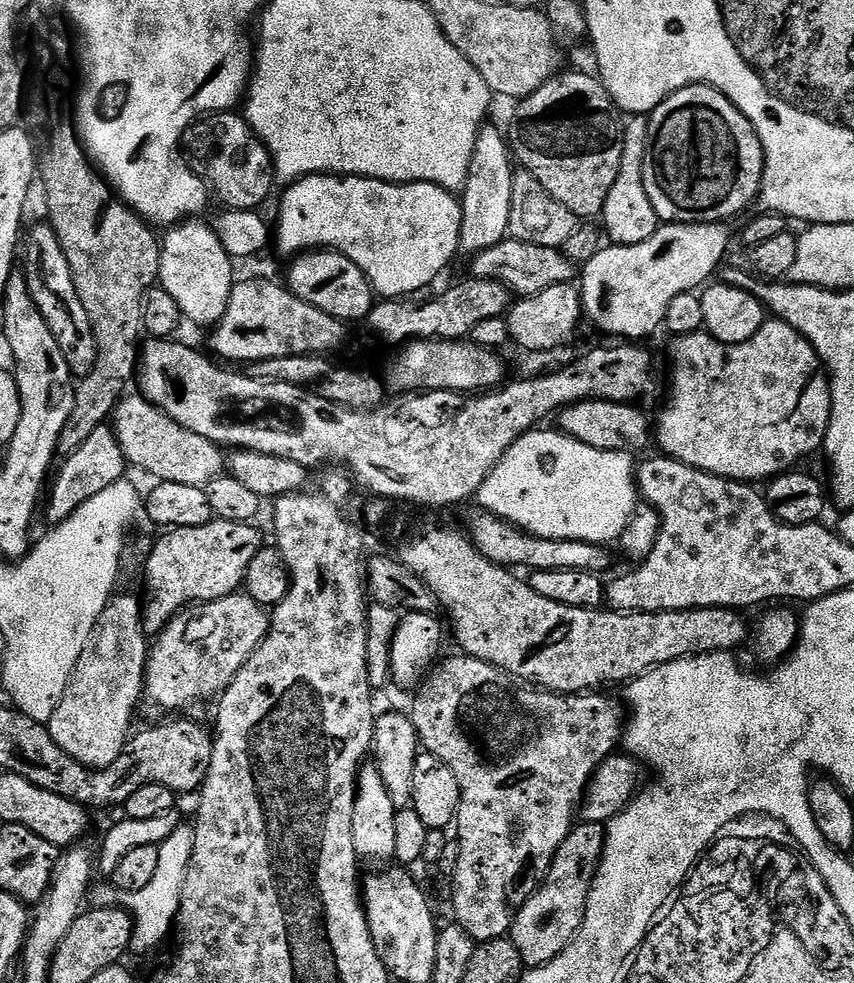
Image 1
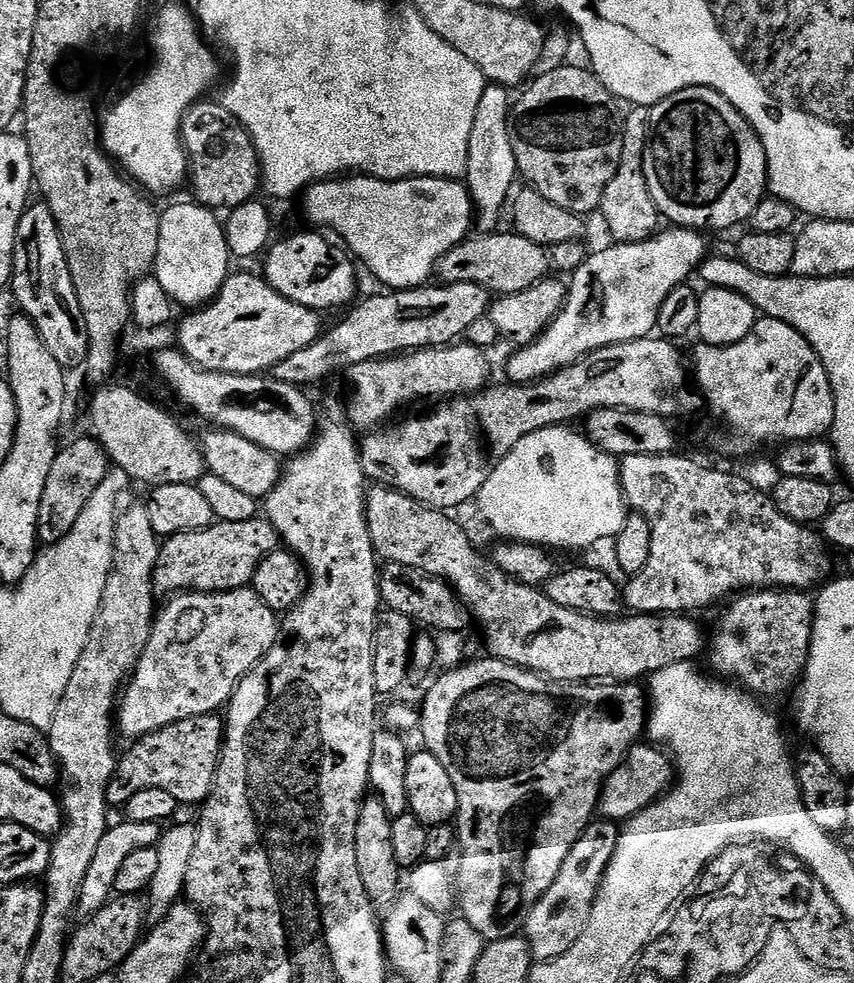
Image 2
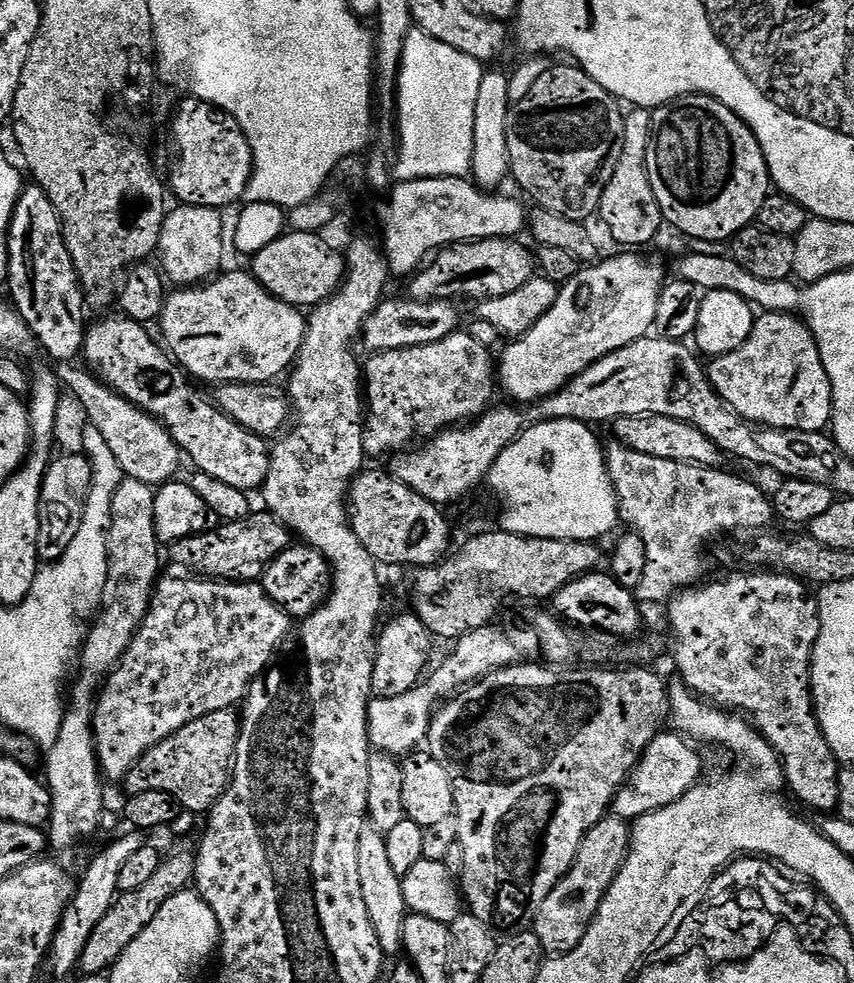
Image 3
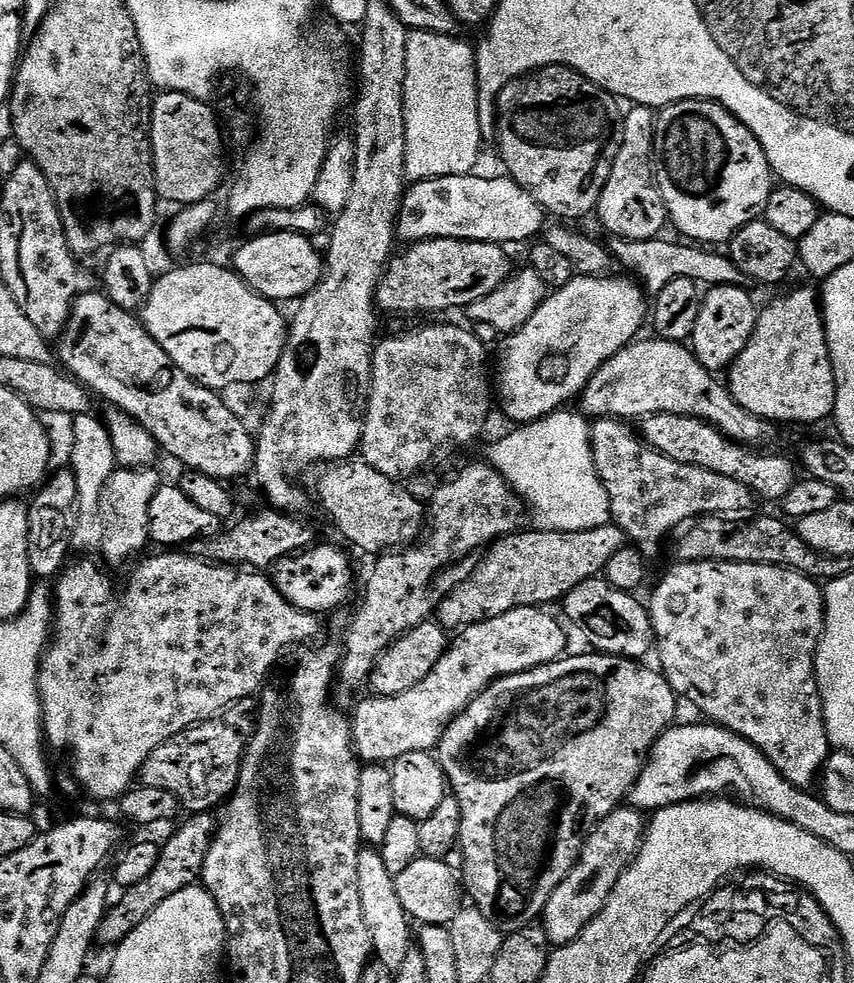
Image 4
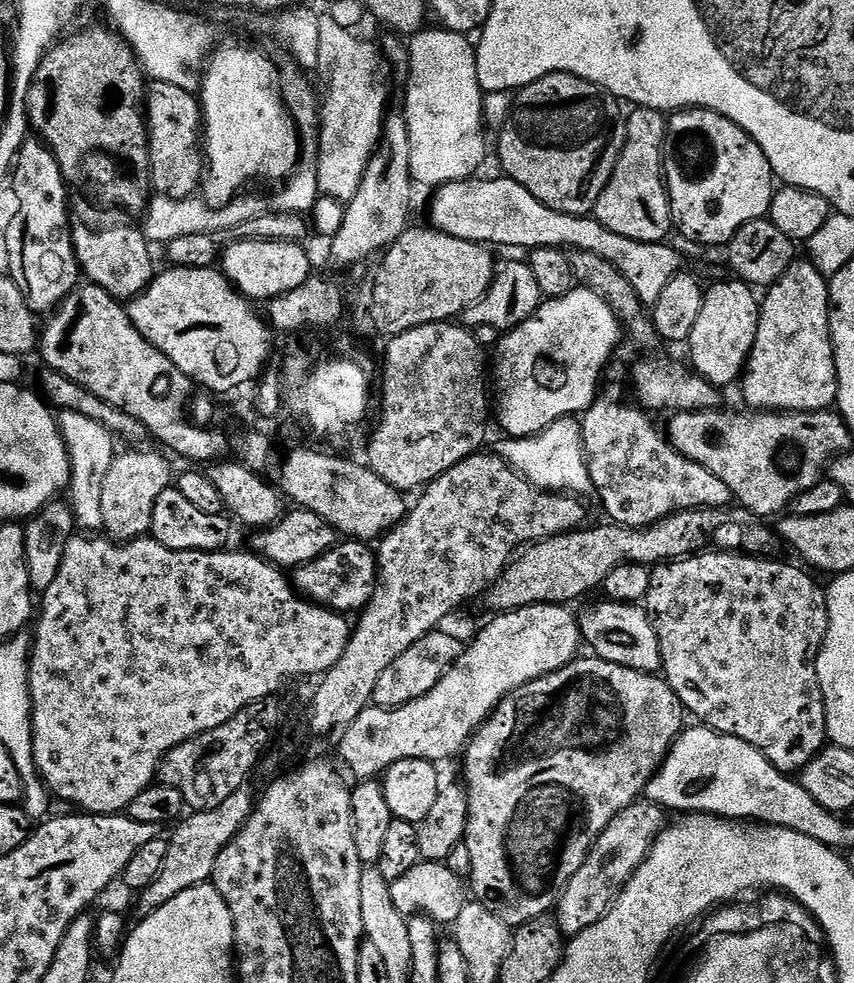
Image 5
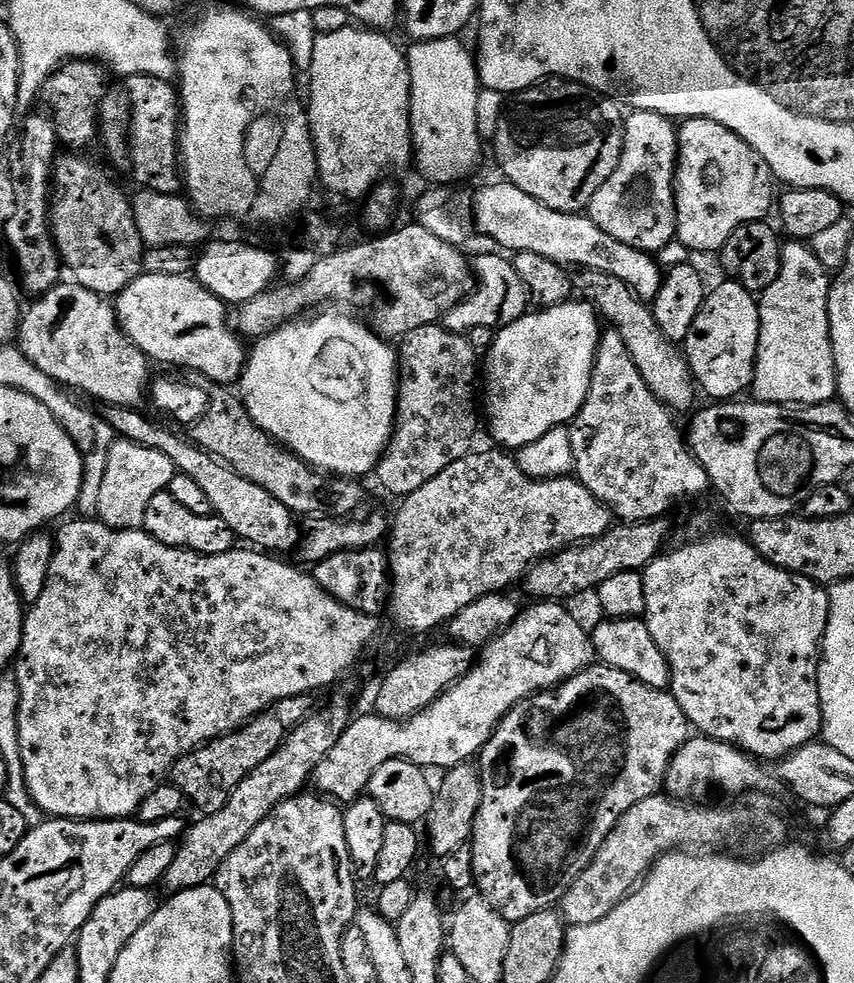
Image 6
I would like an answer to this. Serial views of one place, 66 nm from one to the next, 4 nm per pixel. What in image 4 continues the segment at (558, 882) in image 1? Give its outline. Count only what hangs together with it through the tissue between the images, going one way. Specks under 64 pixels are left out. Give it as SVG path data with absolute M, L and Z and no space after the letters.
M621 806L612 812L600 824L595 825L584 841L580 857L570 870L570 874L550 894L550 902L546 902L542 917L542 927L546 930L548 940L554 946L573 944L590 926L595 916L599 916L606 906L614 886L618 886L618 878L622 878L629 864L633 864L640 847L644 845L646 831L645 813L631 807Z

